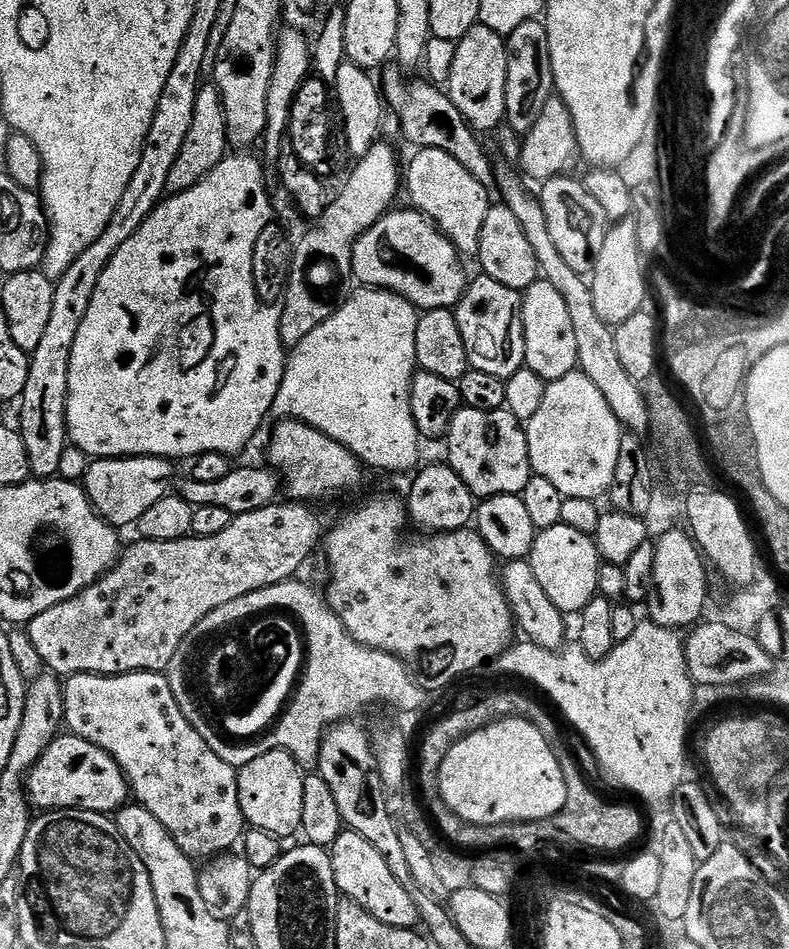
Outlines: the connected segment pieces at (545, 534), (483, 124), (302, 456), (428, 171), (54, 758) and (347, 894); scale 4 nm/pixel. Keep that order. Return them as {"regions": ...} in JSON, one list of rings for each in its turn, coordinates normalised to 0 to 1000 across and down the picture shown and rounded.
{"regions":[[[[711,551],[683,557],[668,591],[669,597],[677,601],[677,609],[692,622],[692,630],[712,646],[734,647],[758,626],[758,601],[763,591],[754,568],[738,563],[738,558]]],[[[605,23],[599,30],[584,42],[577,43],[578,56],[574,70],[570,72],[570,80],[565,90],[569,103],[586,116],[586,124],[597,133],[605,141],[627,140],[632,131],[641,126],[641,70],[644,68],[644,47],[640,39],[626,32],[619,31],[611,24]]],[[[355,443],[340,464],[340,485],[346,498],[352,499],[357,514],[365,517],[364,526],[370,529],[401,529],[395,527],[416,527],[440,514],[446,514],[456,506],[459,490],[450,478],[439,470],[433,470],[423,462],[408,457],[398,449],[385,447],[381,443]]],[[[535,156],[526,163],[515,173],[515,207],[517,202],[522,210],[521,218],[551,236],[584,271],[607,271],[611,234],[616,234],[621,218],[620,199],[613,198],[611,192],[605,192],[586,171],[570,166],[565,158]]],[[[76,773],[63,782],[62,788],[48,799],[44,807],[33,817],[33,829],[39,850],[56,856],[77,856],[80,851],[93,851],[110,856],[146,858],[165,843],[162,822],[157,819],[150,803],[144,803],[142,796],[119,786],[119,782],[109,782],[103,776],[90,773]]],[[[432,876],[426,886],[418,891],[421,911],[423,913],[423,929],[428,934],[432,945],[446,948],[459,959],[474,963],[479,972],[489,972],[489,976],[526,979],[534,973],[530,956],[515,942],[510,929],[494,921],[494,913],[489,913],[489,904],[459,883],[452,877]]]]}

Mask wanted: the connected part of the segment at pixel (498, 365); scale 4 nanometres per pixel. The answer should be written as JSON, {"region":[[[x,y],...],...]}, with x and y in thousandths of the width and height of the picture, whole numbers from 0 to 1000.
{"region":[[[612,289],[605,290],[605,292],[605,295],[598,293],[592,296],[592,303],[588,308],[588,312],[583,317],[579,318],[578,322],[575,323],[575,328],[578,330],[578,338],[580,339],[580,348],[586,348],[586,360],[591,360],[591,373],[593,374],[594,389],[611,390],[611,394],[626,394],[626,398],[640,401],[646,398],[646,394],[651,394],[654,391],[657,391],[657,389],[665,387],[664,378],[667,377],[667,352],[664,351],[664,340],[662,339],[662,322],[664,321],[664,313],[660,311],[660,309],[646,306],[646,301],[636,301],[636,297],[626,297],[626,293],[621,293],[620,291]]]}

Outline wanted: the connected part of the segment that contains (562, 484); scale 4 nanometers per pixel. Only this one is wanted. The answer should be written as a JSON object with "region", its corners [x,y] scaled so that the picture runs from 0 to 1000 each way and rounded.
{"region":[[[731,390],[717,394],[717,398],[707,398],[695,405],[687,429],[682,436],[677,436],[677,440],[667,444],[667,454],[672,487],[678,501],[697,507],[715,524],[759,528],[760,523],[772,522],[778,508],[778,494],[783,492],[788,448],[778,432],[773,432],[773,424],[763,419],[763,411],[758,411],[758,407],[753,407],[753,403],[748,403],[740,392]]]}

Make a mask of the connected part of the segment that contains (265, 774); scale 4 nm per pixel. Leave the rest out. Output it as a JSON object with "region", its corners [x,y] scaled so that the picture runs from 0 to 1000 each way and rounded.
{"region":[[[342,790],[322,803],[312,803],[299,816],[302,820],[302,845],[307,849],[311,865],[327,875],[364,883],[381,876],[383,832],[387,815],[380,804],[366,793],[357,790]]]}

